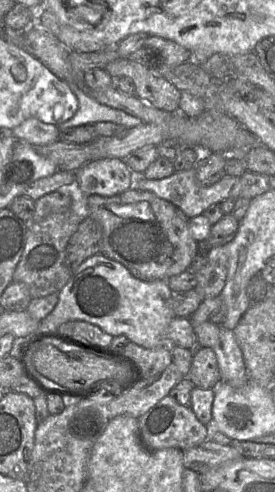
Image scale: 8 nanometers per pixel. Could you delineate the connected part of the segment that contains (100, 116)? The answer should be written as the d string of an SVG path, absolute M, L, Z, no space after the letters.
M70 83L68 85L78 99L78 110L71 119L57 126L59 130L87 124L94 125L98 122L113 122L130 129L143 123L139 118L122 110L97 102L77 84Z

